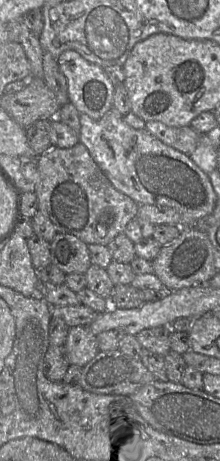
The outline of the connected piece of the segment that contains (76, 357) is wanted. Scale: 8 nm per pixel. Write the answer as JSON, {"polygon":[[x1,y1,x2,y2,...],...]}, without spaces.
{"polygon":[[88,327,69,328,64,344,70,365,83,367,99,352,96,335]]}

